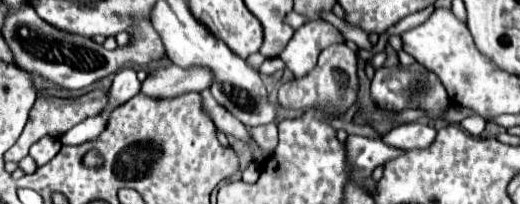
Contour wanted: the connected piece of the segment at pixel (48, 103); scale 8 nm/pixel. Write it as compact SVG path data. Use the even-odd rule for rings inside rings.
M92 90L88 94L82 94L78 98L54 98L54 96L46 96L46 94L38 94L36 102L30 110L28 122L20 134L22 138L22 158L28 156L28 150L32 144L36 144L40 138L44 136L52 136L52 138L60 138L66 130L70 130L72 126L76 126L78 122L90 118L90 116L98 116L102 114L102 110L106 108L108 102L108 90Z

